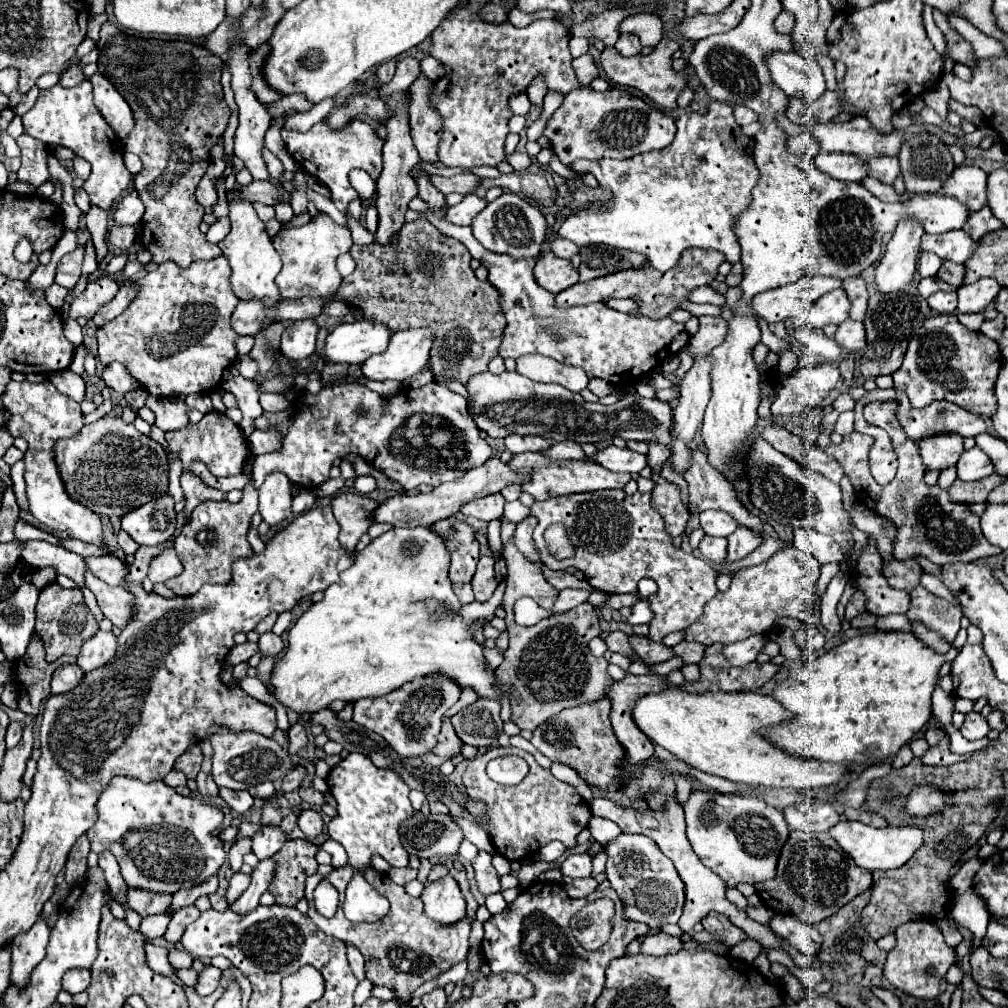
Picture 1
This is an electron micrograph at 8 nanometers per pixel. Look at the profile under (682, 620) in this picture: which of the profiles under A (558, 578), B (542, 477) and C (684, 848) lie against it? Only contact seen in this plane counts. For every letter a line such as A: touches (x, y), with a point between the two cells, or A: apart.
A: touches (552, 569)
B: touches (579, 492)
C: apart

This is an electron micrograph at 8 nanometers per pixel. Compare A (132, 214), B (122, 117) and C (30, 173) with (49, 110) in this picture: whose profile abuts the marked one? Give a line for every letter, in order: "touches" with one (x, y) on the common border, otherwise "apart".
A: touches (118, 199)
B: touches (99, 111)
C: touches (37, 139)

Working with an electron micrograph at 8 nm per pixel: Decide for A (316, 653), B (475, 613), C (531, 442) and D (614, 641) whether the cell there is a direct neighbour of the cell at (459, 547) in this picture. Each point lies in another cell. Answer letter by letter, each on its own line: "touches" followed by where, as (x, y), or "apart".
A: touches (448, 551)
B: apart
C: apart
D: apart

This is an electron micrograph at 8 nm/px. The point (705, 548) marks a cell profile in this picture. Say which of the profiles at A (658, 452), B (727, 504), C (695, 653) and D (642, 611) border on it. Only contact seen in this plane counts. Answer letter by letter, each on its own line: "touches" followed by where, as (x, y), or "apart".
A: apart
B: apart
C: apart
D: apart

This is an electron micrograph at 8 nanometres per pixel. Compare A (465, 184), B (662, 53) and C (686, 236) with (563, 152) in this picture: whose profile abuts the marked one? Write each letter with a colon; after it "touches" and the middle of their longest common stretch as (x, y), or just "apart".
A: apart
B: touches (659, 107)
C: touches (628, 157)

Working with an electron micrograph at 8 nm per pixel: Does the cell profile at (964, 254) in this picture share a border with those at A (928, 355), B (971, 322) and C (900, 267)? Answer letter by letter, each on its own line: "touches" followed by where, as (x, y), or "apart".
A: apart
B: apart
C: touches (920, 243)

